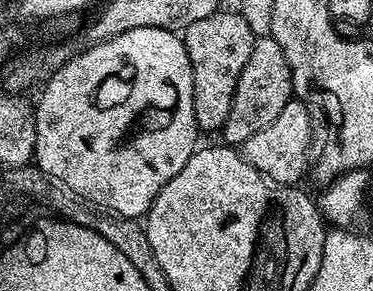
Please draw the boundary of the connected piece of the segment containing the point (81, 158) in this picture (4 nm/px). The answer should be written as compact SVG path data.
M138 28L125 30L125 34L117 34L100 44L84 47L84 52L76 51L71 59L57 69L42 85L43 93L39 96L39 104L34 105L35 129L37 142L35 143L34 163L47 175L55 180L65 182L70 189L81 194L85 199L107 206L119 215L134 218L146 217L151 204L161 194L161 190L177 174L181 174L181 166L189 162L189 158L197 150L195 139L201 136L199 127L195 124L195 111L193 110L193 70L189 62L187 48L183 44L182 35L176 34L169 28Z

